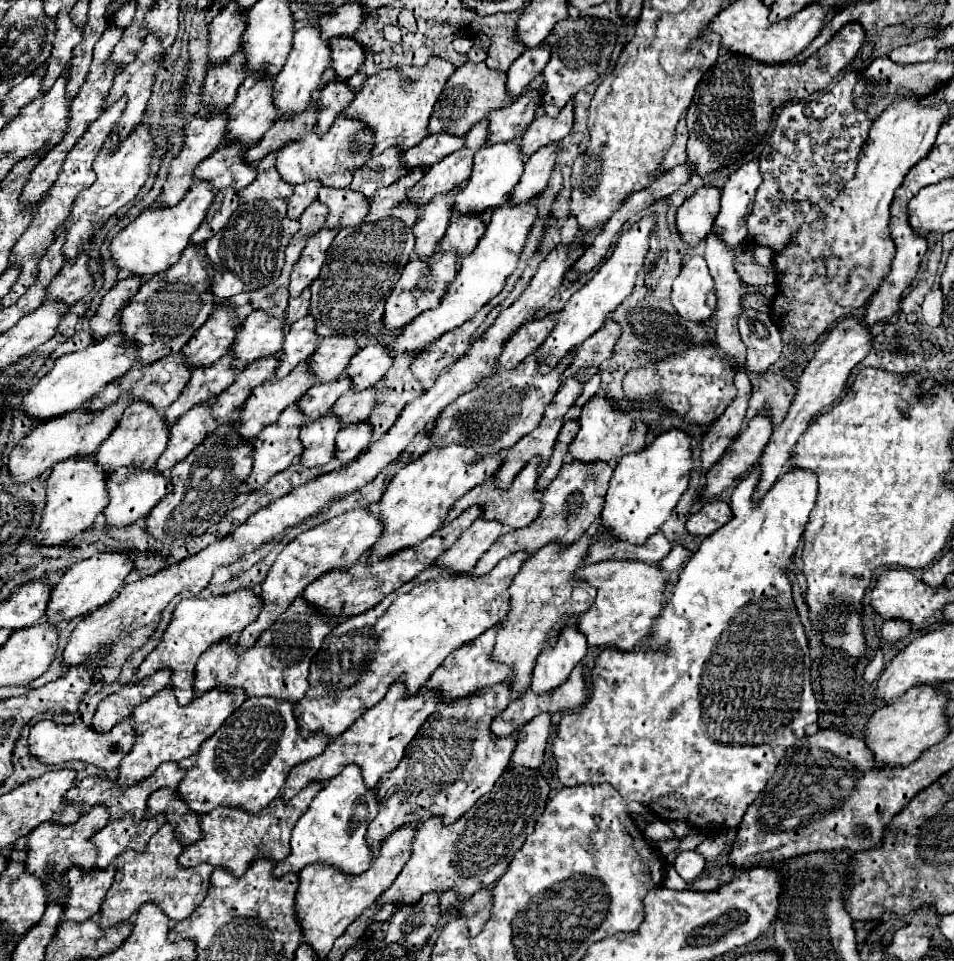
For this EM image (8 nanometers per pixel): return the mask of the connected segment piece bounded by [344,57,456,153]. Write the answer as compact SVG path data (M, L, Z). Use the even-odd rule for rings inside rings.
M430 57L422 67L390 67L372 77L368 77L362 89L356 91L354 101L344 109L344 115L356 117L364 121L376 135L374 153L382 153L384 149L398 145L410 149L418 145L428 135L428 119L430 113L448 81L448 77L456 71L456 67L442 59Z

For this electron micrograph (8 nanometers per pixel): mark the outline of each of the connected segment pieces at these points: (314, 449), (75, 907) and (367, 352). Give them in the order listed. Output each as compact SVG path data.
M330 413L318 417L318 421L308 421L300 431L300 441L304 445L300 463L304 467L328 463L336 451L336 433L342 425L344 423L340 421L340 417L334 417Z
M114 863L108 869L90 869L88 873L80 873L80 867L72 867L66 873L66 893L68 893L68 903L64 917L68 921L86 921L90 919L102 905L106 891L110 889L114 881L116 869Z
M382 343L366 345L350 359L346 373L352 377L356 391L360 391L378 383L384 377L384 373L392 367L392 363L394 363L394 355L388 353L386 345Z

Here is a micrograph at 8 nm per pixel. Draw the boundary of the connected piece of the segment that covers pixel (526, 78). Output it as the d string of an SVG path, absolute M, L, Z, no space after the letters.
M542 43L540 47L534 49L526 49L508 69L508 95L520 95L528 89L530 81L542 73L542 69L546 67L548 59L552 53L552 45Z

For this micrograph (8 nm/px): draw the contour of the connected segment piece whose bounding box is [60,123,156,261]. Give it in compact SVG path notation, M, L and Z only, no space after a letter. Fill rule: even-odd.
M146 123L136 125L134 131L124 139L120 139L118 131L110 133L108 141L100 149L100 153L92 165L94 173L96 173L94 185L80 193L80 197L76 199L76 205L72 207L72 215L60 227L60 231L66 231L66 243L64 243L62 251L68 261L74 261L78 257L80 247L88 241L88 237L94 231L98 231L108 221L108 217L112 217L122 205L126 205L128 201L132 201L136 197L136 193L140 191L140 187L146 183L146 179L150 175L154 151L156 151L156 143L152 137L152 127Z

